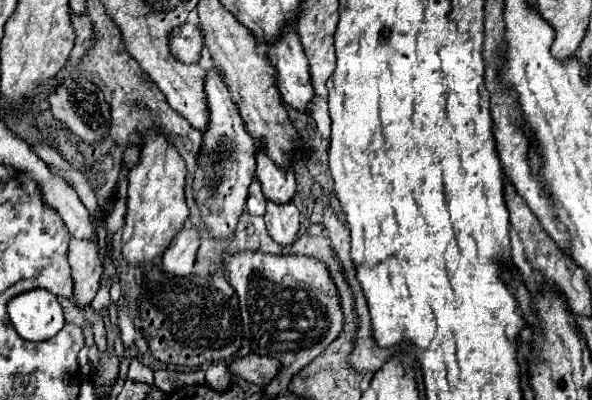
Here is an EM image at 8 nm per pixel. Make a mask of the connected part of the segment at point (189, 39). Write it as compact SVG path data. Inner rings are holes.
M184 23L170 33L170 51L180 63L198 63L202 51L202 33L196 25Z

